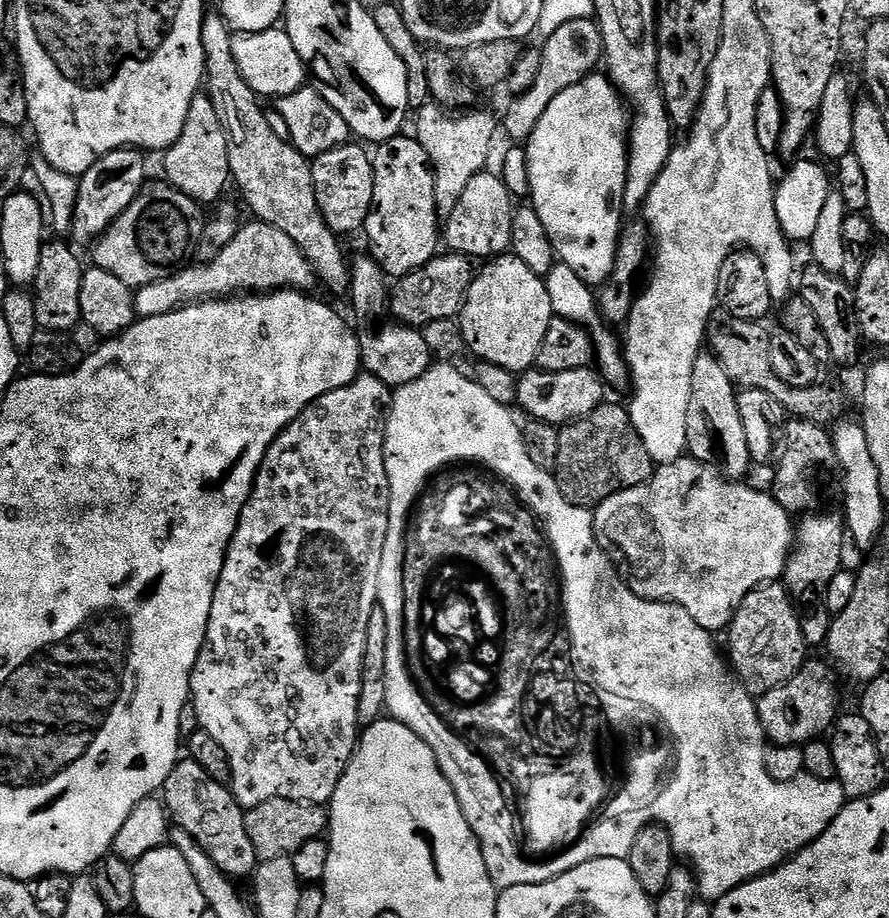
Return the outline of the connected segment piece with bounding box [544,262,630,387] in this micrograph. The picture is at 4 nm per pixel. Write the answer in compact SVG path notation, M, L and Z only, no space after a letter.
M563 262L553 264L551 270L544 278L547 286L547 294L550 295L552 313L559 319L564 319L579 325L588 331L592 337L594 360L601 377L607 385L624 387L629 383L628 364L624 360L621 341L614 336L603 319L599 309L599 301L591 285L578 278L576 271L571 270Z

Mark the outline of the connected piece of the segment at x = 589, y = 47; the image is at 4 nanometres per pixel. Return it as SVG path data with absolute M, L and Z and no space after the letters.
M595 19L574 20L558 27L554 33L543 41L544 48L540 52L540 65L538 66L538 78L534 78L534 86L530 90L519 93L516 100L508 108L504 120L502 116L502 128L508 131L512 142L526 142L534 134L538 122L542 122L542 114L546 114L550 102L562 94L562 90L570 90L578 82L582 82L587 76L593 75L596 68L601 67L604 60L604 39L600 33L599 23Z

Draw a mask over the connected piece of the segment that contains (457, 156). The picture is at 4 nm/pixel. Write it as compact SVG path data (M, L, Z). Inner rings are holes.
M429 102L416 116L414 139L426 150L436 173L436 215L446 218L454 210L462 190L479 172L489 167L488 155L492 152L492 139L498 132L498 120L488 112L468 112L465 116L447 116L445 109L435 102Z

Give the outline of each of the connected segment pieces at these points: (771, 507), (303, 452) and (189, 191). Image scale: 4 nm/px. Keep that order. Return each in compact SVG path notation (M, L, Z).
M691 458L661 464L645 484L622 490L597 504L592 528L597 540L624 559L628 567L626 583L635 596L676 604L684 608L698 626L713 634L723 633L732 623L732 615L746 594L783 577L794 547L793 517L773 496L751 488L748 482L726 480Z
M361 374L346 386L342 386L338 390L330 390L330 394L322 394L322 398L318 398L313 404L309 404L306 410L302 410L302 414L298 414L298 418L294 418L294 422L290 422L290 426L286 426L286 430L282 430L282 434L278 434L278 438L270 446L270 450L266 450L264 461L260 463L260 469L258 470L256 481L252 487L252 493L246 502L246 506L242 510L240 521L236 527L236 533L232 536L232 541L228 547L228 553L222 566L222 574L218 578L218 586L214 590L214 606L210 610L210 622L206 630L204 645L196 658L196 665L192 671L190 707L196 711L200 728L202 732L208 735L205 737L218 746L222 746L222 750L227 754L228 761L230 762L230 770L232 771L230 791L232 795L235 796L236 801L240 803L241 808L245 810L258 806L262 802L270 802L271 800L297 800L300 804L327 805L329 801L331 801L334 790L342 778L342 774L348 769L348 764L352 761L352 756L356 752L358 725L360 724L358 702L360 701L360 687L364 685L364 655L366 654L366 646L368 645L370 635L368 623L372 620L372 611L375 613L378 608L376 599L376 595L378 594L378 570L382 568L382 552L383 547L386 546L388 534L388 475L386 474L386 462L384 461L384 430L386 427L385 405L389 403L389 400L390 389L388 385L383 384L378 378Z
M197 94L192 99L190 114L186 114L186 126L182 126L178 142L171 144L163 156L167 183L197 204L212 206L225 195L224 187L230 184L228 136L208 95Z

